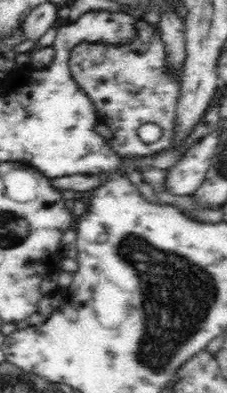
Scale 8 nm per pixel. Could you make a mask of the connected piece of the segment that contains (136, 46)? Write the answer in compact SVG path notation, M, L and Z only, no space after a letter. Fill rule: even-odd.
M141 16L136 18L135 27L137 27L137 36L129 44L81 42L81 44L77 44L71 50L69 58L69 66L71 66L73 78L87 92L87 96L93 100L93 104L97 106L99 116L103 116L103 120L111 126L113 135L111 140L107 140L109 148L123 158L129 155L135 157L148 156L172 148L176 108L180 95L180 80L182 78L179 75L169 75L169 71L167 71L169 64L166 64L166 50L160 37L159 27L145 24ZM147 122L154 122L162 130L160 139L153 143L145 143L137 135L139 127L142 124L147 124Z

